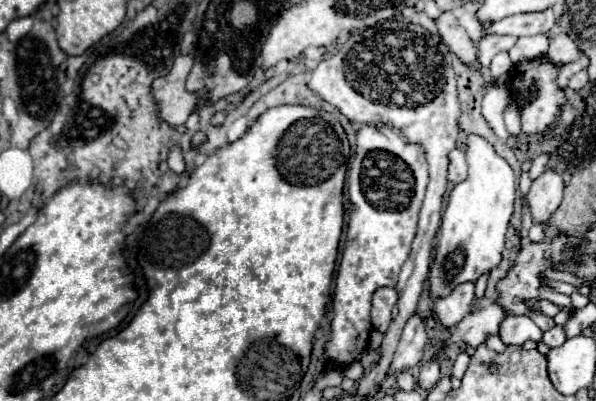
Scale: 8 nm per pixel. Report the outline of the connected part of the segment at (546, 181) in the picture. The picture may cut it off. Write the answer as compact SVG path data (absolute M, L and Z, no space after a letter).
M546 168L536 180L532 180L528 202L532 208L534 222L544 222L544 218L548 218L548 214L552 214L556 206L560 206L562 190L562 174L556 168Z

